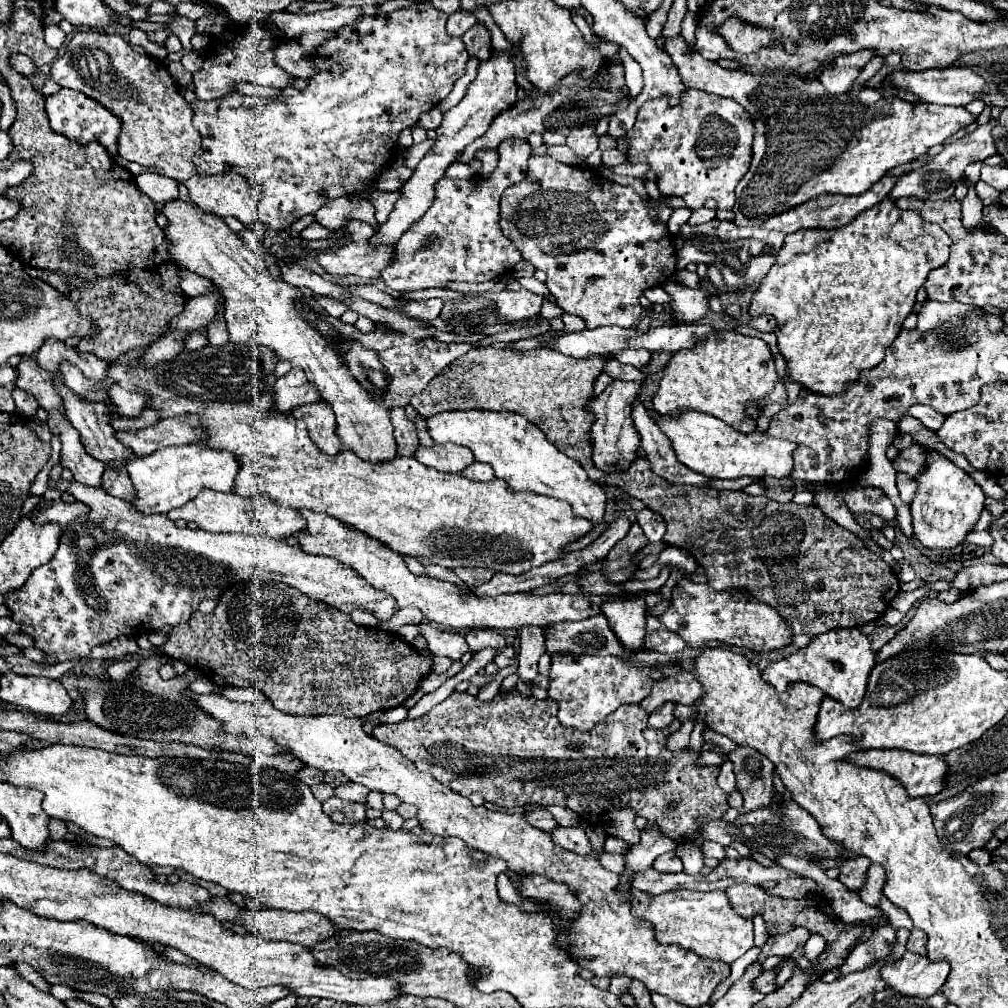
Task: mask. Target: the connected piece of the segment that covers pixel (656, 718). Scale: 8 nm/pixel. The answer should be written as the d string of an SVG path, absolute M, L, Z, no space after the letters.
M663 703L661 707L657 707L653 713L649 715L649 727L655 725L655 729L659 727L667 727L671 725L671 721L675 719L675 707L677 703Z

